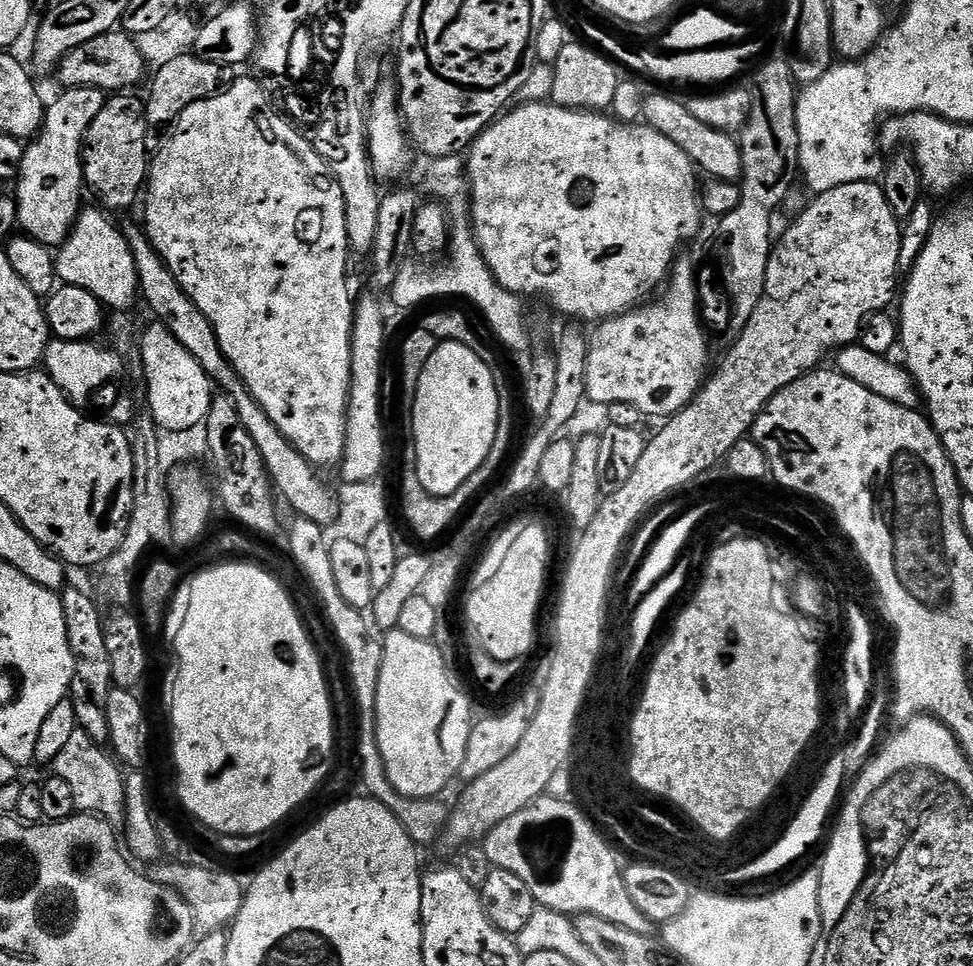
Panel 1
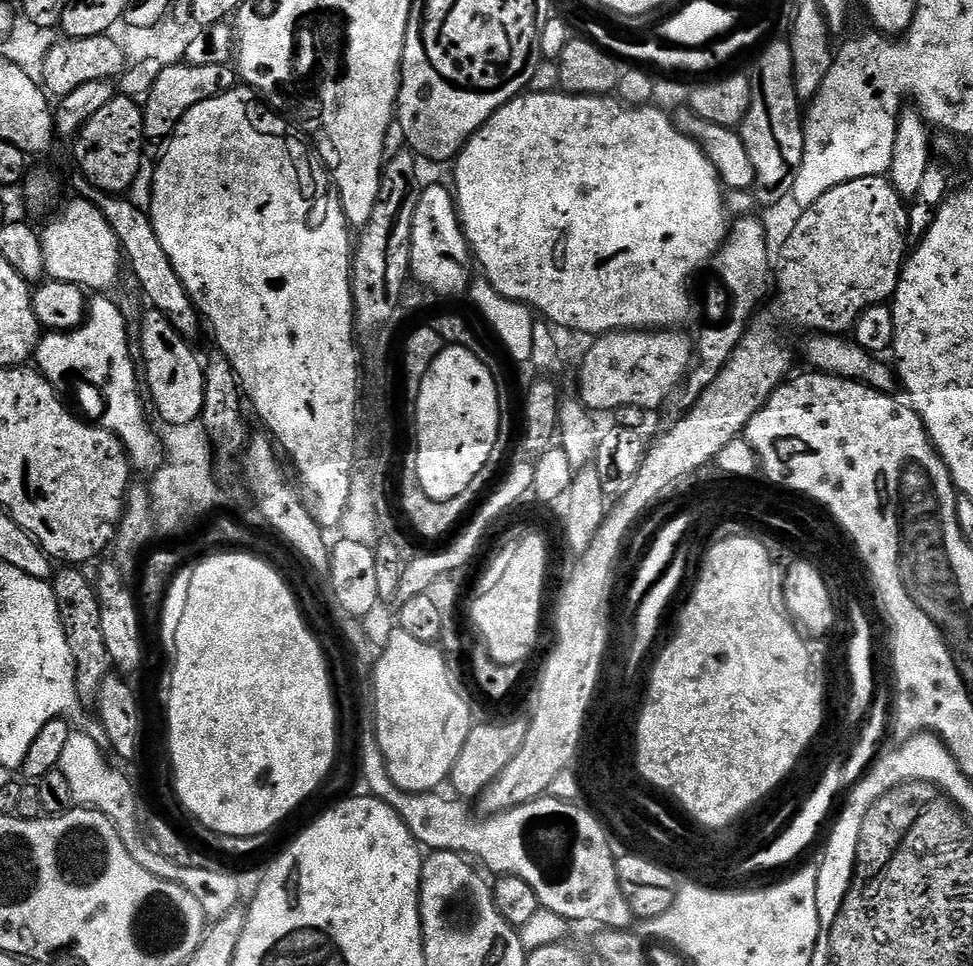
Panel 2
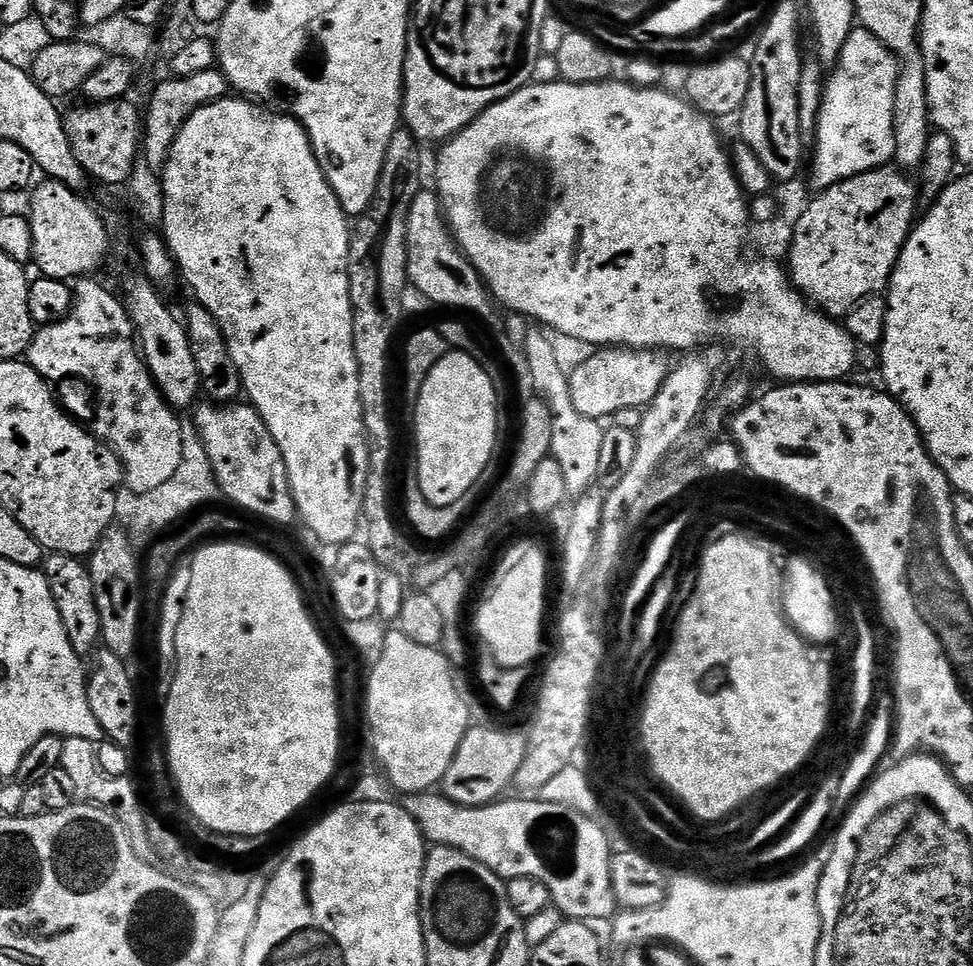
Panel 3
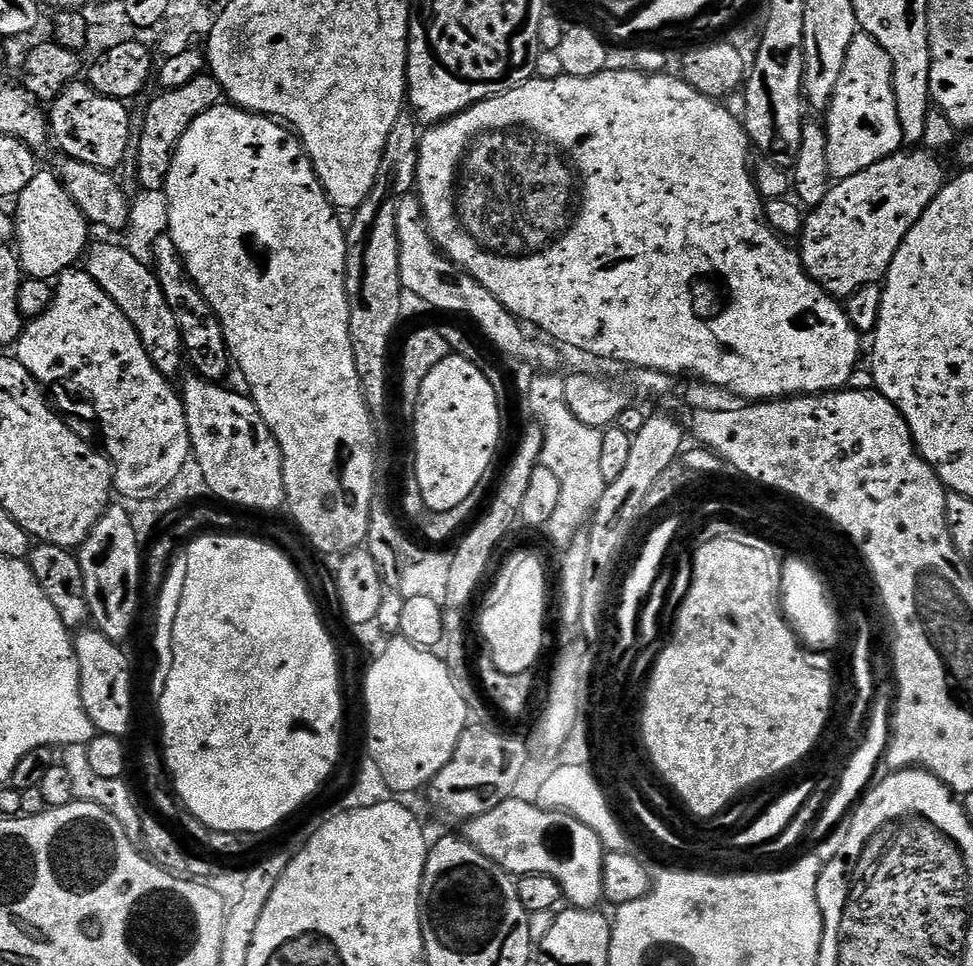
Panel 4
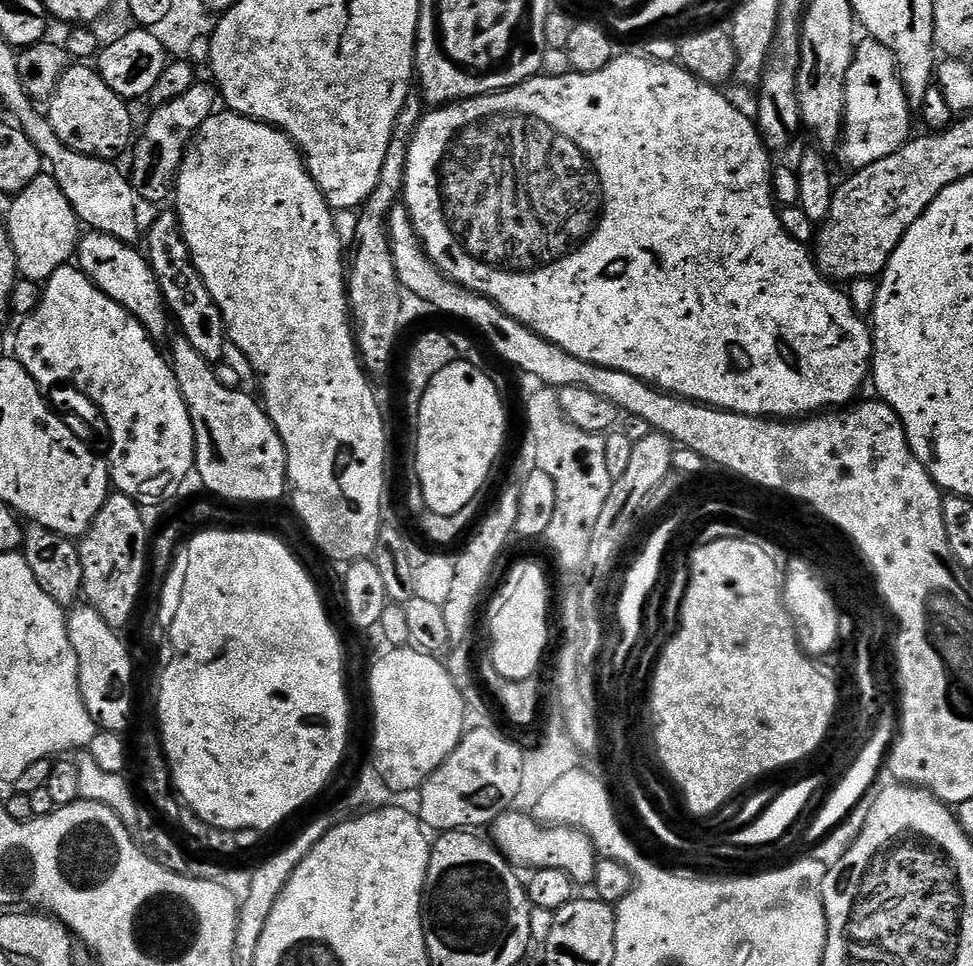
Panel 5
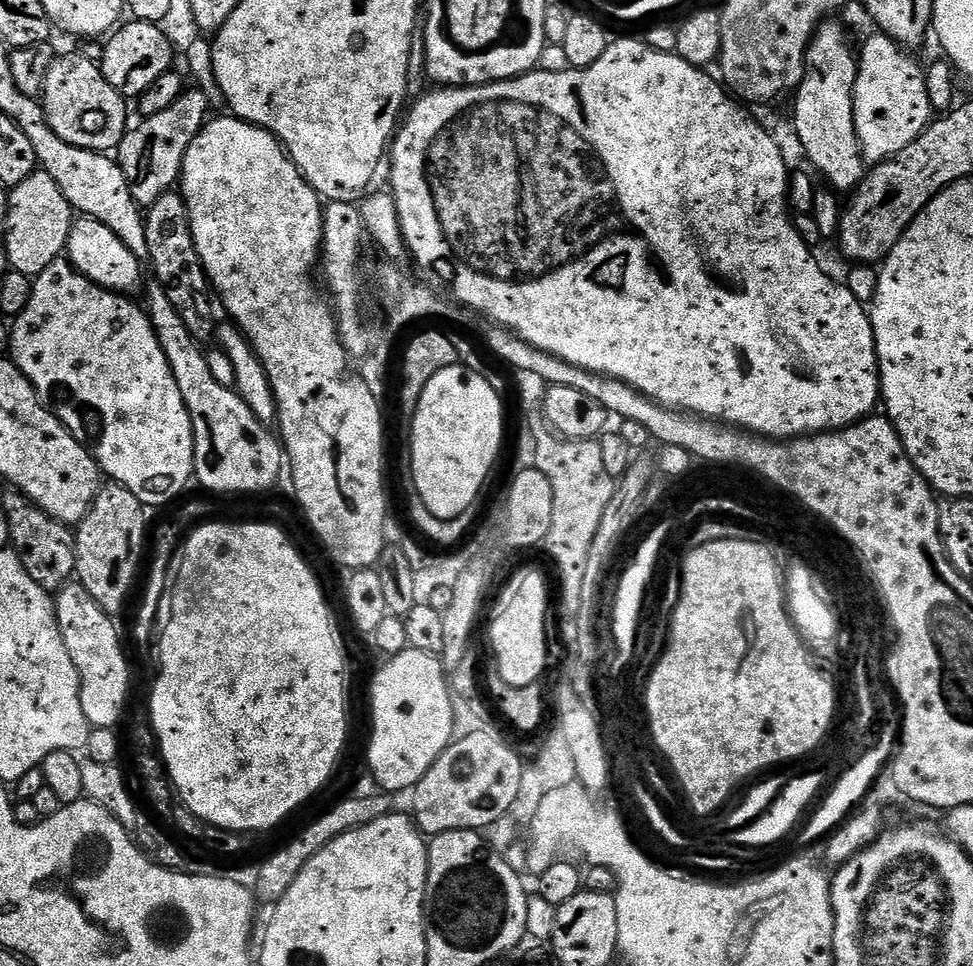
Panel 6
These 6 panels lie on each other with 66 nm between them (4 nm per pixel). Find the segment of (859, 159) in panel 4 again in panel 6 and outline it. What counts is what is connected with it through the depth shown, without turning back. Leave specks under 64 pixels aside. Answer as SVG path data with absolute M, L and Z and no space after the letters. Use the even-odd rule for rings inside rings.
M874 32L858 54L855 92L855 132L865 163L875 166L900 153L931 123L934 109L926 94L923 67L895 40Z

